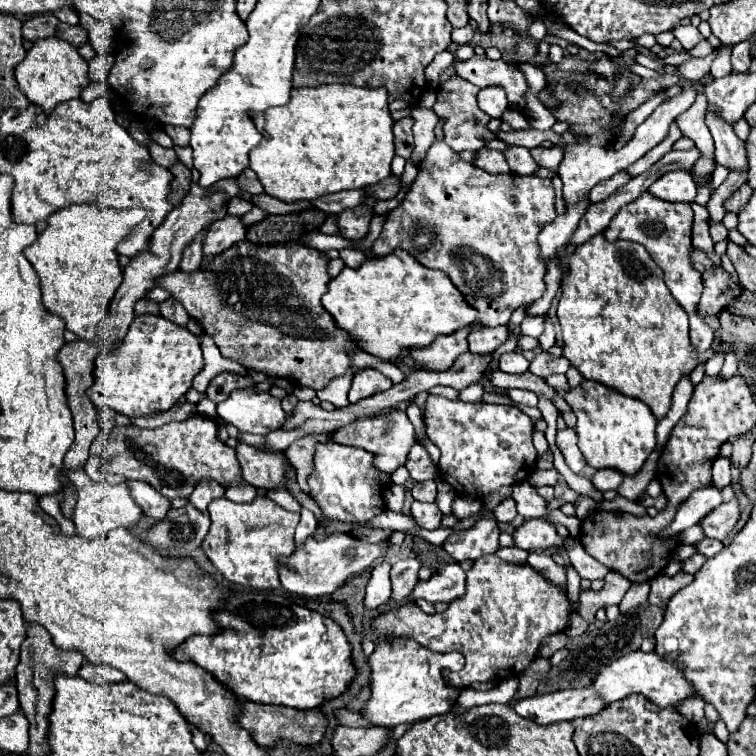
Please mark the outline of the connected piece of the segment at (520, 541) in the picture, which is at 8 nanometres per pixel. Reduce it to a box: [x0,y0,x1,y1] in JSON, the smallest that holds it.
[514,520,568,552]

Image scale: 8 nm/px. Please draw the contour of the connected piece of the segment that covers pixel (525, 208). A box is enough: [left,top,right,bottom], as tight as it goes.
[372,140,556,326]

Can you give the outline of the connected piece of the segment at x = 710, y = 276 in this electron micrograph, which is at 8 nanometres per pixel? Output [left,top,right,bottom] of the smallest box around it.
[698,264,742,318]

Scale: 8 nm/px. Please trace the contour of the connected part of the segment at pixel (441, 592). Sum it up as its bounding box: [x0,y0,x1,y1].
[412,564,466,604]

